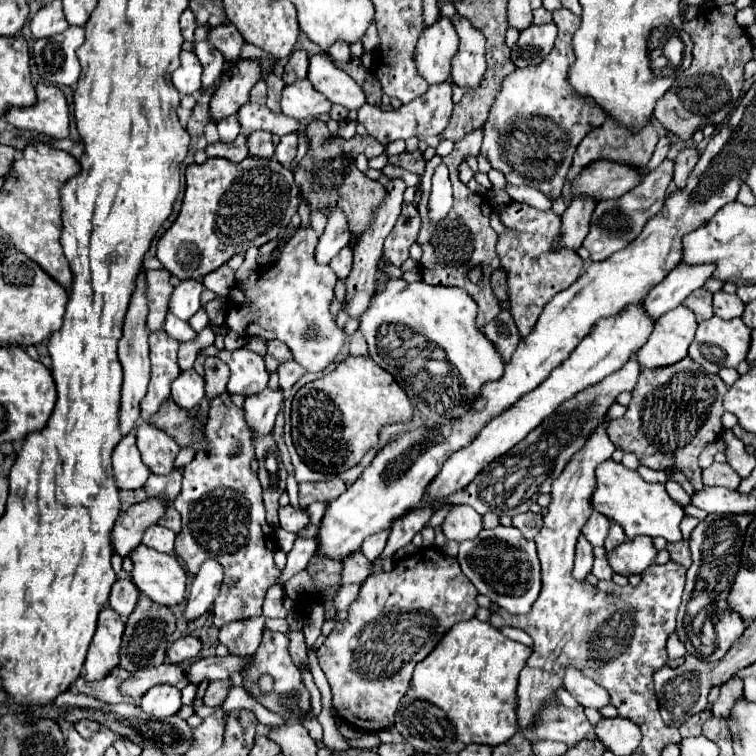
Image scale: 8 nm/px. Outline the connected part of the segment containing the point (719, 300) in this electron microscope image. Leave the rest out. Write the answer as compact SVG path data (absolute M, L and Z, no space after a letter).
M724 290L714 294L714 314L730 320L734 316L740 316L744 312L744 302L736 294L726 294Z

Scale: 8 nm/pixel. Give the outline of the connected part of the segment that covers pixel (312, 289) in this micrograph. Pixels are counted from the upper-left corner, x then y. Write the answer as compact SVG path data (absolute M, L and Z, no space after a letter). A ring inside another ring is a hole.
M312 228L298 230L288 244L280 260L272 266L266 266L252 272L246 282L240 282L230 292L226 328L244 336L256 336L262 340L278 338L294 354L294 360L302 364L308 372L322 372L332 364L346 344L346 332L338 328L330 304L334 300L334 284L338 278L328 266L318 266L314 260L314 248L318 236ZM240 308L240 318L238 318Z

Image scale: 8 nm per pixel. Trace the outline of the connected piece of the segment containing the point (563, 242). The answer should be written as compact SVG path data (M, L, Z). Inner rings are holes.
M576 196L568 210L562 214L562 238L556 246L566 246L578 250L590 230L590 216L596 208L594 198L590 196Z

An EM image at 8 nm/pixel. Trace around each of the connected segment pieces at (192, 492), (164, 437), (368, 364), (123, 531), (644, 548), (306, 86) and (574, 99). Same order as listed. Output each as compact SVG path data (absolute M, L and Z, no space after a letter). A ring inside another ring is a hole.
M228 392L218 394L212 400L210 414L208 414L206 428L204 428L204 442L206 442L206 450L196 452L196 458L188 466L184 466L182 490L174 500L174 508L182 514L182 532L176 536L176 554L184 560L184 566L190 574L196 574L200 564L208 558L214 558L224 566L222 590L220 590L218 598L214 600L214 608L212 608L214 624L218 628L222 628L230 622L262 616L262 604L264 604L266 590L272 584L278 584L280 570L274 564L276 544L272 542L272 528L264 516L262 486L250 470L250 462L254 460L252 432L246 426L244 410L238 408L230 400Z
M140 424L136 430L136 444L152 474L170 474L174 470L174 460L180 448L178 442L164 430L150 424Z
M348 356L328 376L304 384L292 402L292 440L306 466L322 474L340 474L360 464L364 454L378 446L380 428L388 424L412 422L412 404L394 378L382 370L370 356Z
M146 498L144 502L138 502L130 506L126 512L122 512L112 530L112 542L116 554L120 556L130 554L140 544L146 528L156 524L166 514L168 506L170 506L168 500Z
M638 536L634 540L622 542L616 550L608 552L608 562L616 574L630 576L630 574L642 574L648 566L654 564L658 550L652 544L652 538Z
M300 80L286 86L282 92L280 106L282 106L282 114L296 120L322 116L332 110L332 102L328 102L322 94L318 94L308 80Z
M562 8L554 12L554 24L558 26L554 50L538 66L517 68L514 74L506 76L506 82L502 82L502 94L496 98L490 116L484 124L484 142L480 150L480 154L490 162L490 166L506 176L508 184L536 188L548 198L560 198L562 186L566 182L566 172L572 164L572 156L578 144L590 130L602 126L608 118L608 114L592 98L582 98L568 82L568 70L574 64L572 36L580 28L580 16Z

